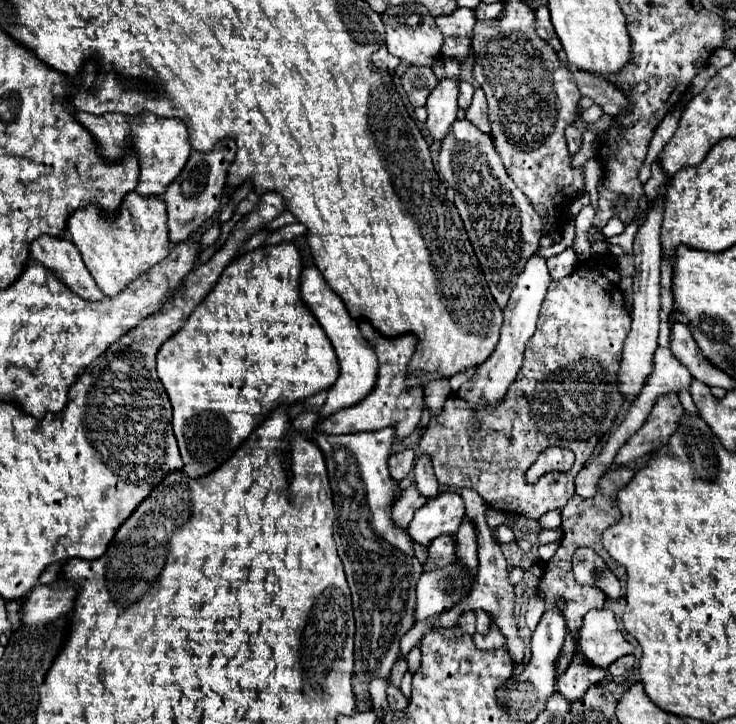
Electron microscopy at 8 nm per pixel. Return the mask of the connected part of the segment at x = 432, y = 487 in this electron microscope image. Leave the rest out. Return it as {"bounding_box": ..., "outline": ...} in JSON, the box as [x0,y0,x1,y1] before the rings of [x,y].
{"bounding_box":[415,454,439,500],"outline":[[[421,454],[419,460],[415,462],[415,486],[419,490],[419,494],[423,494],[427,500],[439,496],[439,482],[433,474],[433,466],[431,466],[431,458],[427,454]]]}

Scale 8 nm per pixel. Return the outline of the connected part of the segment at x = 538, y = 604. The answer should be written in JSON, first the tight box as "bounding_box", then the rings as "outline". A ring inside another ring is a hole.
{"bounding_box":[525,590,545,630],"outline":[[[535,590],[535,594],[533,594],[533,596],[529,598],[529,602],[527,602],[527,614],[525,614],[527,626],[529,626],[531,630],[535,630],[535,628],[537,628],[537,624],[539,624],[539,620],[541,620],[541,616],[543,616],[543,612],[545,612],[543,598],[539,598],[539,592]]]}

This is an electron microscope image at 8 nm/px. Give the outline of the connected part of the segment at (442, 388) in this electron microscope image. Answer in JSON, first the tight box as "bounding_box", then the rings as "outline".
{"bounding_box":[423,380,451,418],"outline":[[[431,380],[431,382],[423,388],[425,406],[427,406],[431,418],[441,412],[443,402],[447,400],[449,392],[451,392],[451,390],[449,390],[449,380]]]}

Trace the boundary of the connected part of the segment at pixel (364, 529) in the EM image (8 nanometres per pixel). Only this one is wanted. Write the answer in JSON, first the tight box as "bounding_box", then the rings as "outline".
{"bounding_box":[315,430,423,708],"outline":[[[395,430],[361,432],[347,436],[315,434],[315,442],[325,456],[325,466],[335,502],[335,542],[345,566],[347,582],[353,596],[357,622],[355,634],[355,674],[363,682],[373,678],[387,680],[387,700],[391,708],[405,708],[407,698],[389,682],[389,672],[397,662],[399,640],[411,630],[415,618],[415,586],[423,566],[413,556],[411,536],[393,526],[391,500],[397,482],[389,476],[387,460]]]}

